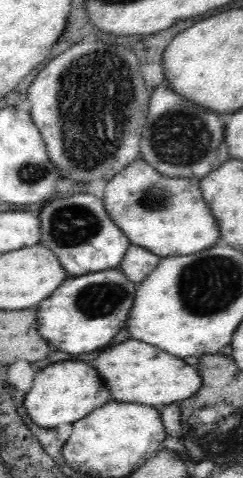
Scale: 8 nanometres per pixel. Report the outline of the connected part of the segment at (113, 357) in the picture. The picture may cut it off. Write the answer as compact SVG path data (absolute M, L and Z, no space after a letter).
M127 339L116 344L108 352L96 358L96 371L108 389L111 400L125 403L163 407L190 398L202 385L202 377L196 366L188 365L184 359L144 344L140 340Z

